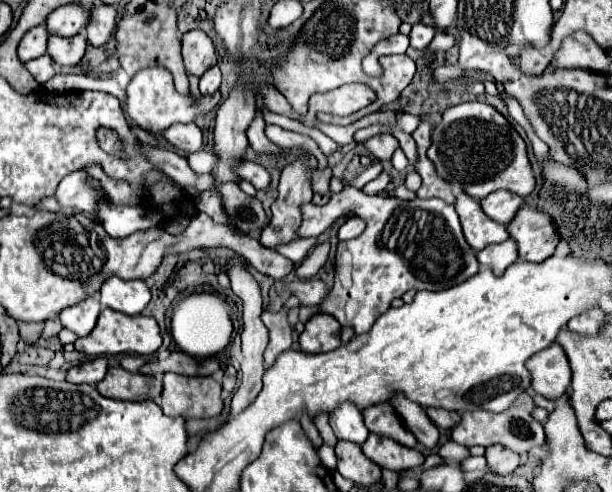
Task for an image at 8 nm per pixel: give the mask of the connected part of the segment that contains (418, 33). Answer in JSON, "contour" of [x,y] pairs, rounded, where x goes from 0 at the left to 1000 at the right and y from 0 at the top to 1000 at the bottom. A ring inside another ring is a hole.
{"contour":[[[675,51],[672,67],[668,67],[668,79],[672,79],[672,96],[675,100],[698,100],[701,87],[708,83],[708,71],[711,71],[711,59],[708,55],[698,55],[698,51]]]}

